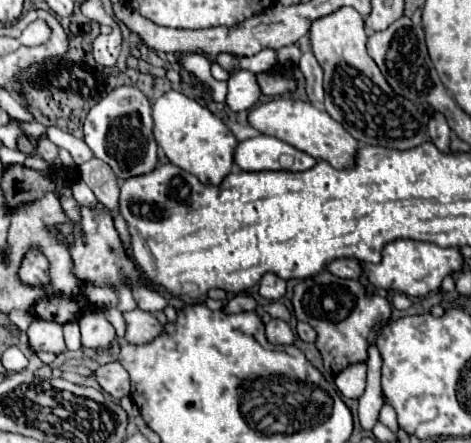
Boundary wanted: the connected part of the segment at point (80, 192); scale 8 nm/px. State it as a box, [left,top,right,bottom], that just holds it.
[72,179,96,207]

